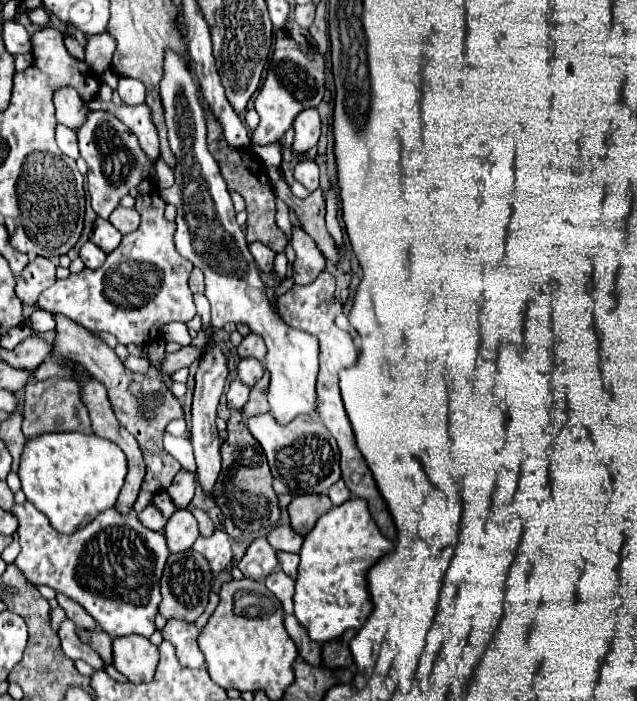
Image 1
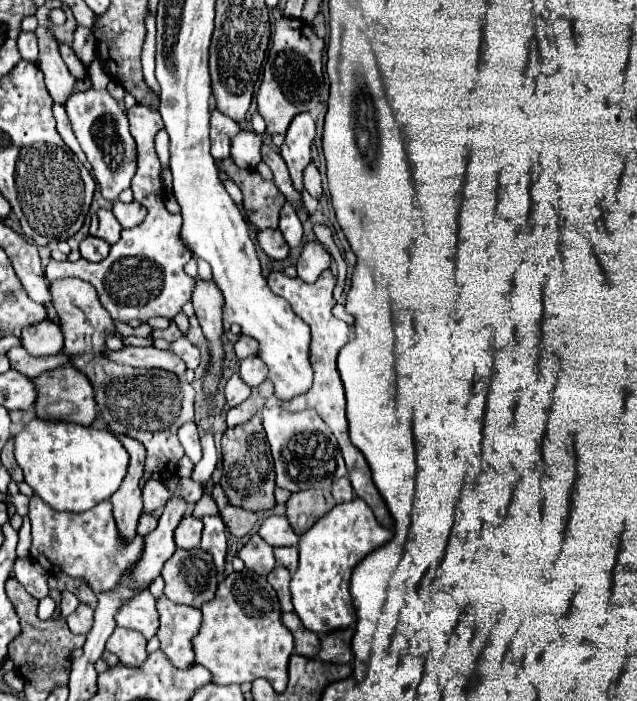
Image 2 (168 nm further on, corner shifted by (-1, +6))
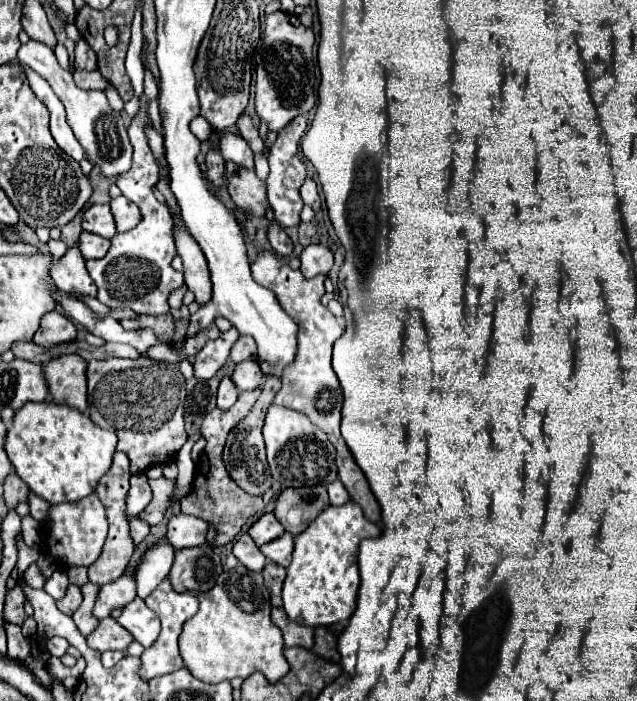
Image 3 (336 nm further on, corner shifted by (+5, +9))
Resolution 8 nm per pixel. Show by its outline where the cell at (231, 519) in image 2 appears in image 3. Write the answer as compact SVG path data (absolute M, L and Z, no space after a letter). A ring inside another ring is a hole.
M259 389L241 393L237 403L231 409L227 409L227 411L213 409L211 413L207 413L207 417L201 425L201 435L207 439L207 447L201 453L199 463L195 467L193 489L187 497L183 497L179 501L179 505L181 505L183 513L201 517L201 519L209 521L215 527L217 535L215 535L211 547L221 547L221 545L227 545L229 541L233 541L233 537L239 535L241 527L249 521L249 517L253 517L255 513L261 513L276 494L272 488L263 495L249 495L249 493L241 491L241 487L237 487L237 483L233 483L233 479L229 479L229 473L227 473L225 463L223 463L223 447L225 447L229 431L251 411L251 407L255 405L259 393L261 393Z

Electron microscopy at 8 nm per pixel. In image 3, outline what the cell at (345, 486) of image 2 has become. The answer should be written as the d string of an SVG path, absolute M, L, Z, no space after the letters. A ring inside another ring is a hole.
M333 481L329 487L329 499L331 499L331 505L343 505L349 501L349 493L345 491L345 487L341 485L341 481Z

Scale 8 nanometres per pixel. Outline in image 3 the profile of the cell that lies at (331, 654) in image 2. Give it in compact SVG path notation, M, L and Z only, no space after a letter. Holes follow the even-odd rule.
M333 625L333 627L317 627L315 629L315 645L313 651L333 663L339 663L339 651L337 651L337 637L341 633L343 625Z

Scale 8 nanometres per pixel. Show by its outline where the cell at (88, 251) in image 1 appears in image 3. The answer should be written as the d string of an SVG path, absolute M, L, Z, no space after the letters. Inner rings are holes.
M81 233L79 237L79 249L83 253L85 259L101 259L107 255L111 247L111 241L109 239L103 239L103 237L97 237L93 233Z

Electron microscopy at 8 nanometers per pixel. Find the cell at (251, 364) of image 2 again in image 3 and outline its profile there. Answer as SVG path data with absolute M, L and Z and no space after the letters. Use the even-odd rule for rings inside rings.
M251 359L251 361L243 361L243 363L235 365L231 379L239 391L251 391L261 385L263 373L261 373L261 367L257 365L257 361Z

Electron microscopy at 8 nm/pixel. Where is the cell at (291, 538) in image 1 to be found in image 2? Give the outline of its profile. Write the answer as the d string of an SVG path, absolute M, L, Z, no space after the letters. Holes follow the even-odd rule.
M269 516L261 524L259 534L269 546L297 546L299 544L299 536L291 530L291 524L287 522L285 516Z

